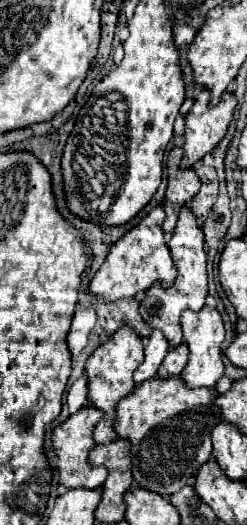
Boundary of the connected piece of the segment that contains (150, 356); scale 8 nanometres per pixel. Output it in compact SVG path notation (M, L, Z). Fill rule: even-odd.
M153 330L153 334L149 336L149 344L145 346L145 360L143 364L135 370L135 384L141 384L149 378L153 378L157 374L159 364L163 362L163 358L169 352L169 342L163 336L163 332Z

